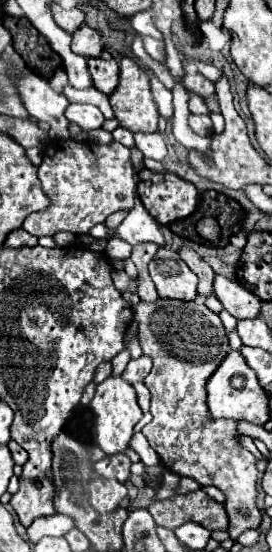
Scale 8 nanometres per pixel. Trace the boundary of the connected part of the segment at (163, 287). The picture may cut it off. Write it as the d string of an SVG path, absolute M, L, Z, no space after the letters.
M159 248L155 258L149 262L149 274L161 298L195 300L197 276L189 270L189 266L179 258L175 250Z

